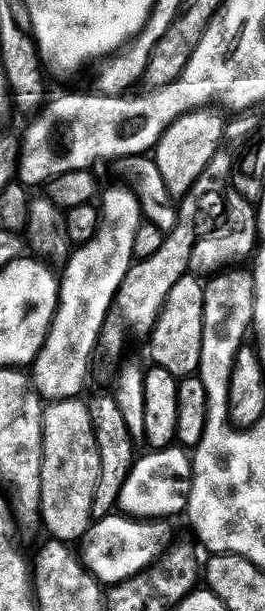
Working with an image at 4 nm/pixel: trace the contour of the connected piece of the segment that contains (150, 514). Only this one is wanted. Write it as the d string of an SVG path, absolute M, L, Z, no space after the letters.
M179 445L151 450L147 454L135 460L118 500L119 510L135 520L163 520L178 514L181 516L187 507L194 480L191 454Z

